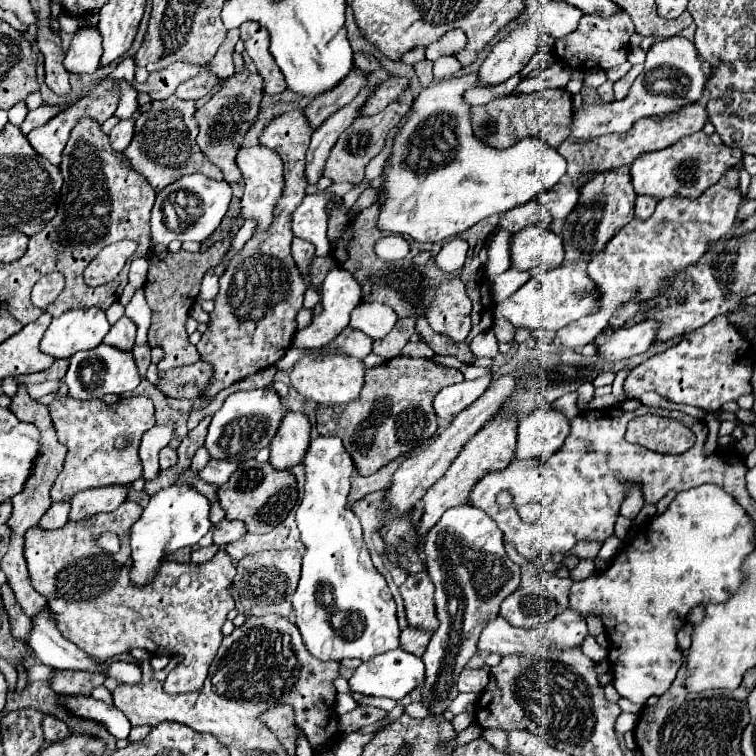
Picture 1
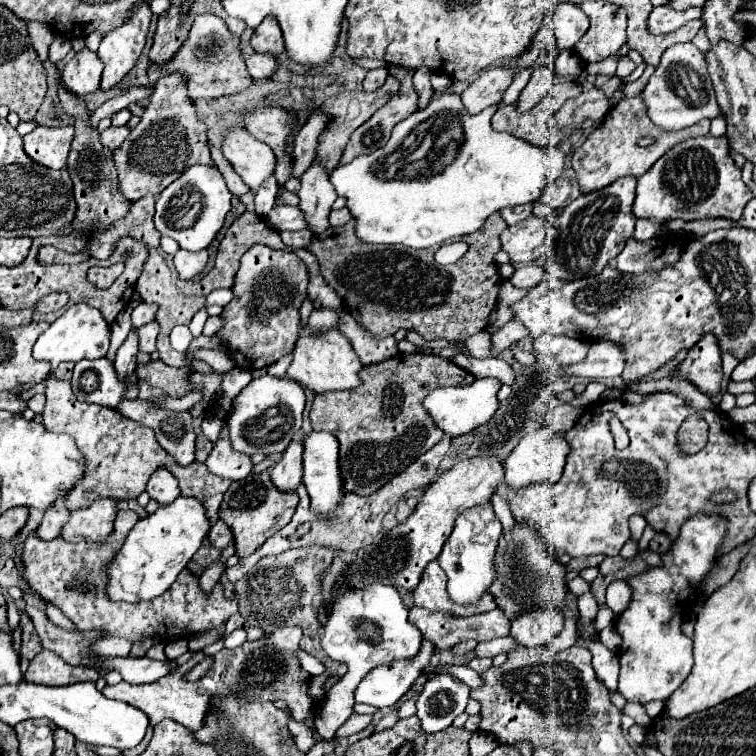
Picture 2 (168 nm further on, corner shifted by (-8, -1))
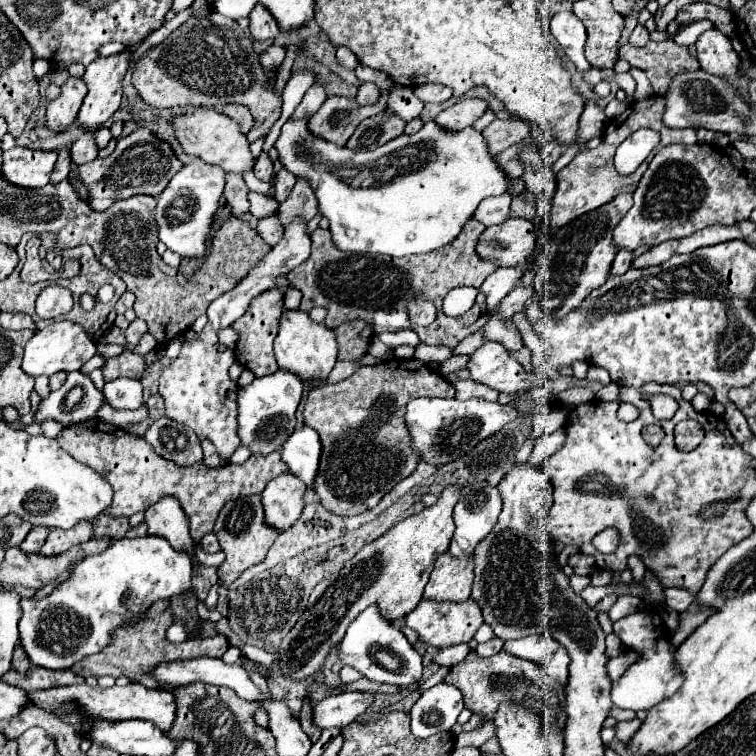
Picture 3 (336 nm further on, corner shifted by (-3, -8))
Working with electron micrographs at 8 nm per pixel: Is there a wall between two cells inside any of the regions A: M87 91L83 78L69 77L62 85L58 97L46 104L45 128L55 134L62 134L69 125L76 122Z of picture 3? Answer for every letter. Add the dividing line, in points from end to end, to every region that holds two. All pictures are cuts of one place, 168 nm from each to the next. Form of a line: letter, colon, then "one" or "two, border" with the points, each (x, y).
A: one

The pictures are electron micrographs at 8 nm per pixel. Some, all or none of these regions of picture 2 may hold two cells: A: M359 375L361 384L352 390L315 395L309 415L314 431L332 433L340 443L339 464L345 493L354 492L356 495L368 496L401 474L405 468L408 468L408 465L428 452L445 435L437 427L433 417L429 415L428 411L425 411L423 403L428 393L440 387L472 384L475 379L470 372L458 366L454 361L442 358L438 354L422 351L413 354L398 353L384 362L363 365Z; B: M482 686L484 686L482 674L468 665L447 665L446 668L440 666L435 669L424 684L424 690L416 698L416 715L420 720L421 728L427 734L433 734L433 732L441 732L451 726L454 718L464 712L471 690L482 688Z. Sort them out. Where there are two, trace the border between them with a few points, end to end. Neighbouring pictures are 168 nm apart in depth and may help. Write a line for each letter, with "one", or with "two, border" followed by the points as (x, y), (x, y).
A: one
B: two, border (434, 672), (445, 669), (461, 680), (470, 690)

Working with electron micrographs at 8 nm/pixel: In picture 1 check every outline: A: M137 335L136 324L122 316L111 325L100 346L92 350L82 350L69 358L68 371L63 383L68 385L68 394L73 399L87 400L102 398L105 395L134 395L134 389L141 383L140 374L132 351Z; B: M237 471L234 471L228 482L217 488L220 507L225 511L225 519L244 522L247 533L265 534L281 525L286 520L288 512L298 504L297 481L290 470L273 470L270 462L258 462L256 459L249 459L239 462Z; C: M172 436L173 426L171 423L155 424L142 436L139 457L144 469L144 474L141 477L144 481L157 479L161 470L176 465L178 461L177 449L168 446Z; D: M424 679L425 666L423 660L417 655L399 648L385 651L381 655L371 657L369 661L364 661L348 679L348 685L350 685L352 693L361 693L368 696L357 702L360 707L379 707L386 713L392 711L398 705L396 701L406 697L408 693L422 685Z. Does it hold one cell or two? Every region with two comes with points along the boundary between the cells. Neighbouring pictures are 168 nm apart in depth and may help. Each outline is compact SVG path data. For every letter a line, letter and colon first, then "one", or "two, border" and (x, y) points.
A: two, border (103, 343), (114, 346), (117, 349), (130, 350)
B: one
C: two, border (167, 446), (164, 446), (158, 452), (160, 470)
D: two, border (368, 696), (386, 696), (395, 701)

